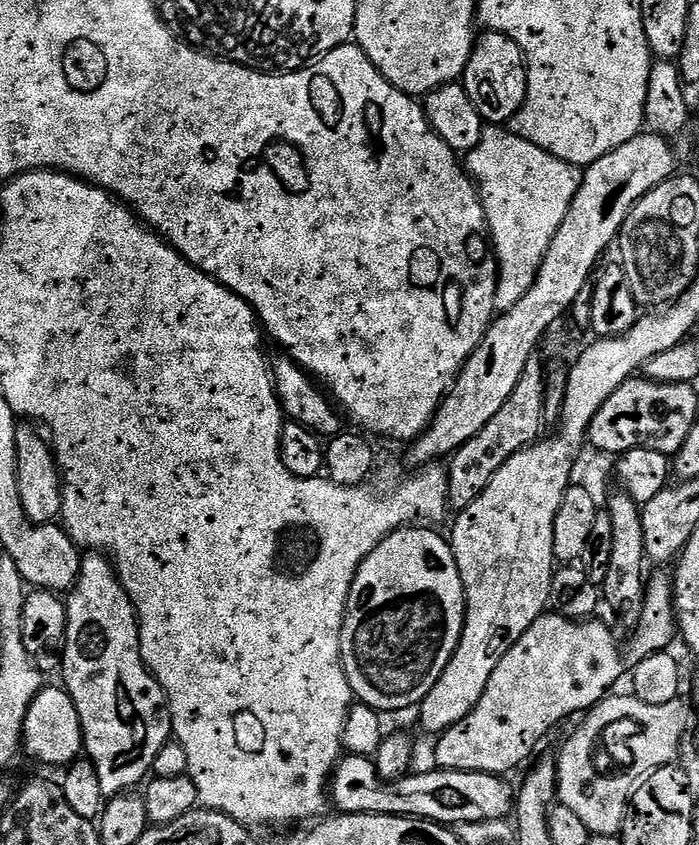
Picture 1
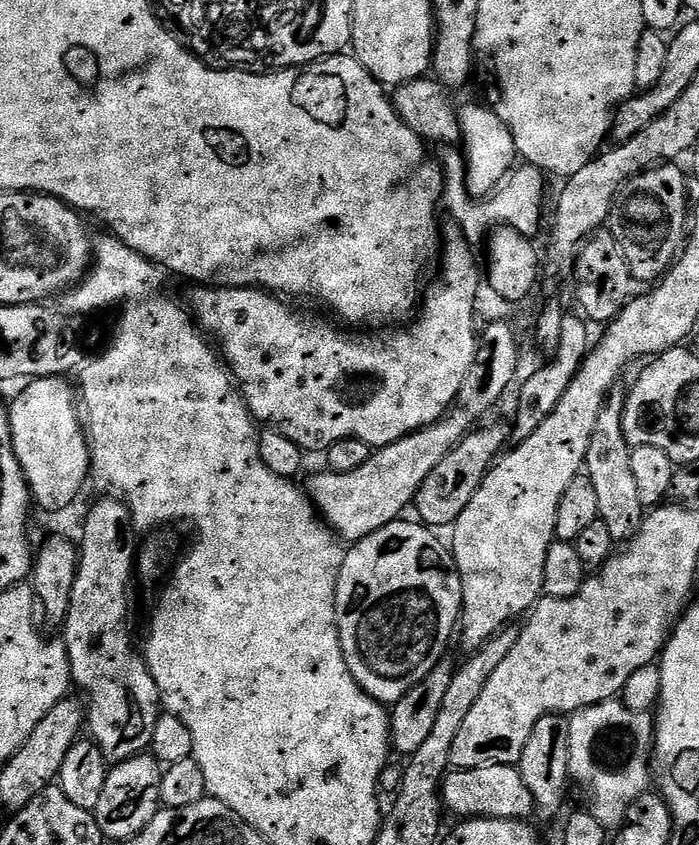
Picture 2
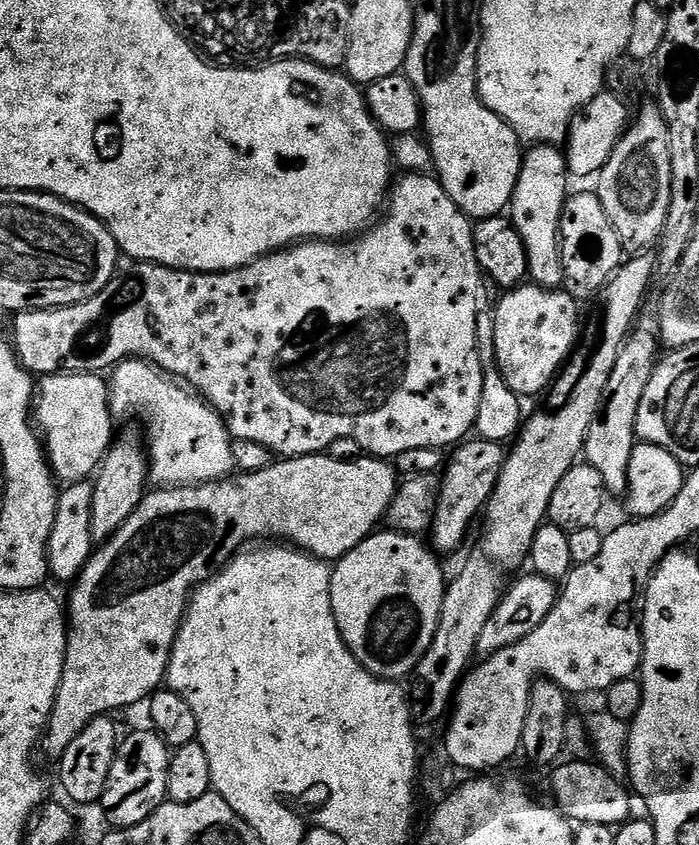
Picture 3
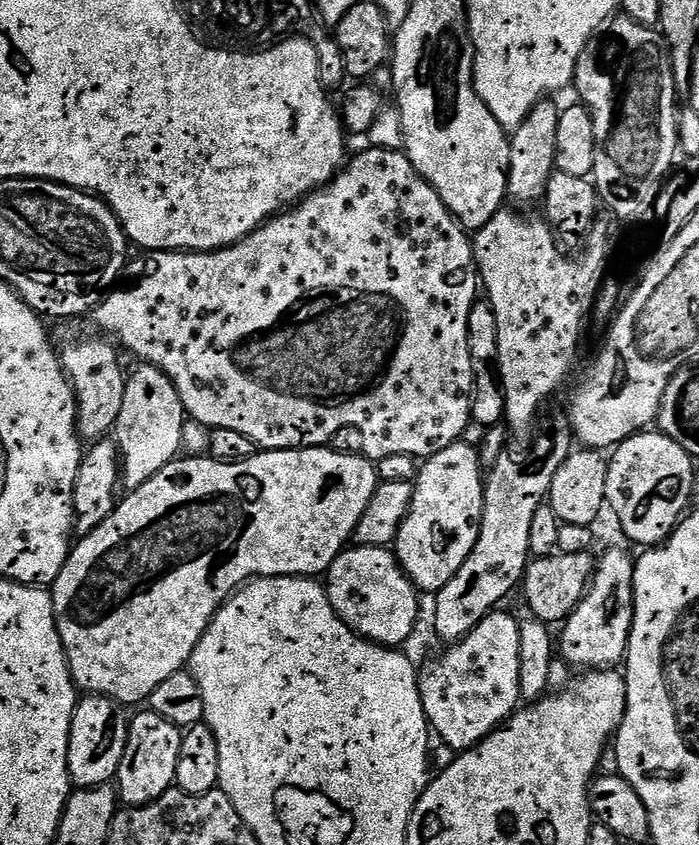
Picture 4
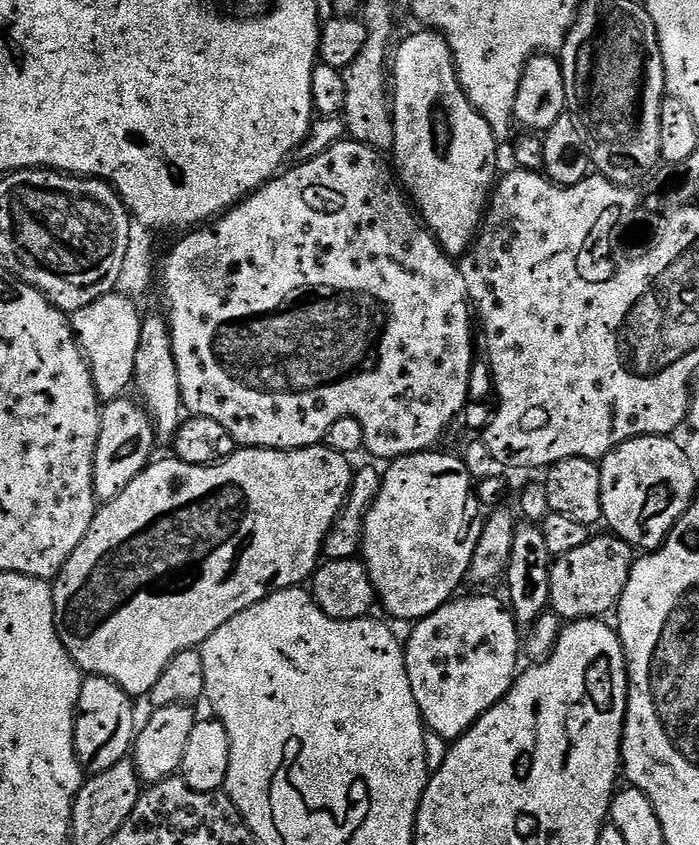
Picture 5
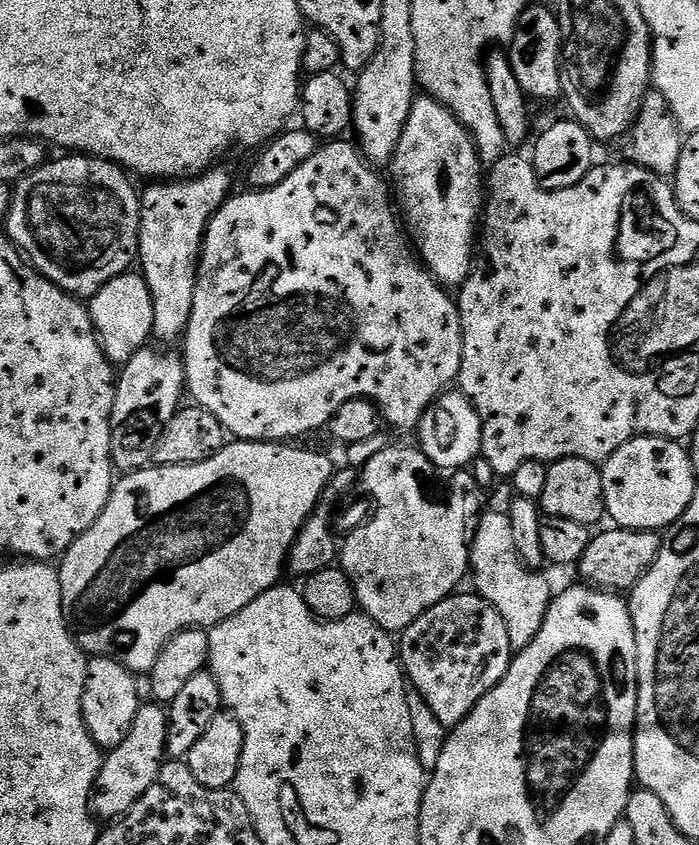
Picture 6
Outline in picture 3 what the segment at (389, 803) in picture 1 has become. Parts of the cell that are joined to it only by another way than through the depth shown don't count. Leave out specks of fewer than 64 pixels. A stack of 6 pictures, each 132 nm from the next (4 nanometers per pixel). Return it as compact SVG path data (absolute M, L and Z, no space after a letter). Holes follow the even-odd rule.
M572 760L569 764L561 763L551 769L551 772L553 771L552 796L556 799L553 800L555 807L559 808L561 814L567 816L569 821L576 824L602 822L603 824L619 826L633 815L633 793L627 787L624 789L619 784L620 780L607 768L599 763L593 763L587 764L584 760Z

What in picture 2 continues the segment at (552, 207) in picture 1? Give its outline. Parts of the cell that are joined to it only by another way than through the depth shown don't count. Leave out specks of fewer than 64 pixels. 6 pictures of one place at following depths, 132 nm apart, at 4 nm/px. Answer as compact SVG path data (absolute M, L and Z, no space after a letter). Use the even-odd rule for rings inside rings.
M452 146L441 156L438 163L444 174L443 207L457 220L459 231L464 233L469 244L483 245L489 238L489 232L497 225L517 228L521 234L535 237L540 228L540 215L544 212L544 180L545 173L539 168L520 166L505 179L504 183L487 198L477 198L468 193L466 174L468 168L464 165L464 153L459 147Z

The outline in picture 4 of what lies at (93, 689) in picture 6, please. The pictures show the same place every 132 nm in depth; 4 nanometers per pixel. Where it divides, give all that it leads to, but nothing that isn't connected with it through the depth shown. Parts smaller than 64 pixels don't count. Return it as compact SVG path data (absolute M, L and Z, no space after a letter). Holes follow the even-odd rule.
M85 695L77 703L74 718L70 726L70 746L68 747L68 772L72 775L72 783L77 789L99 788L115 781L116 772L122 762L122 754L128 741L129 717L124 717L125 709L116 701L106 696Z

